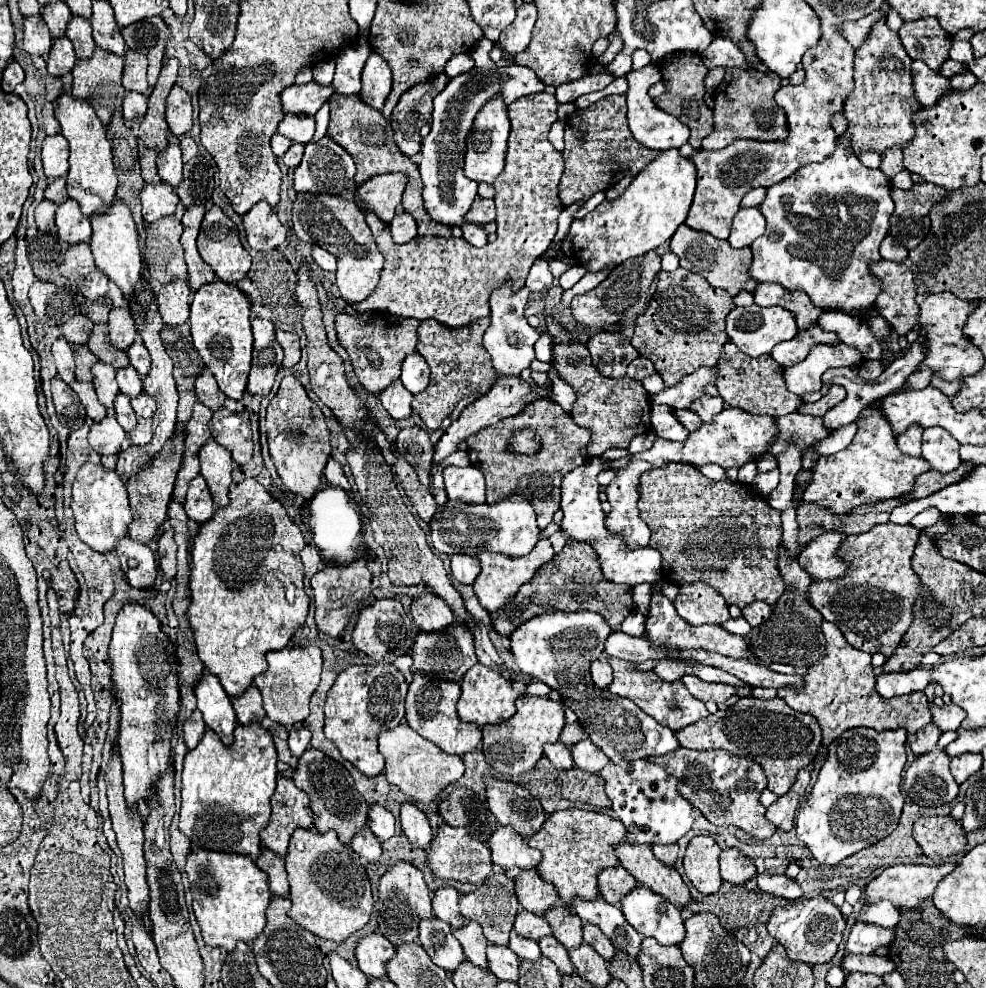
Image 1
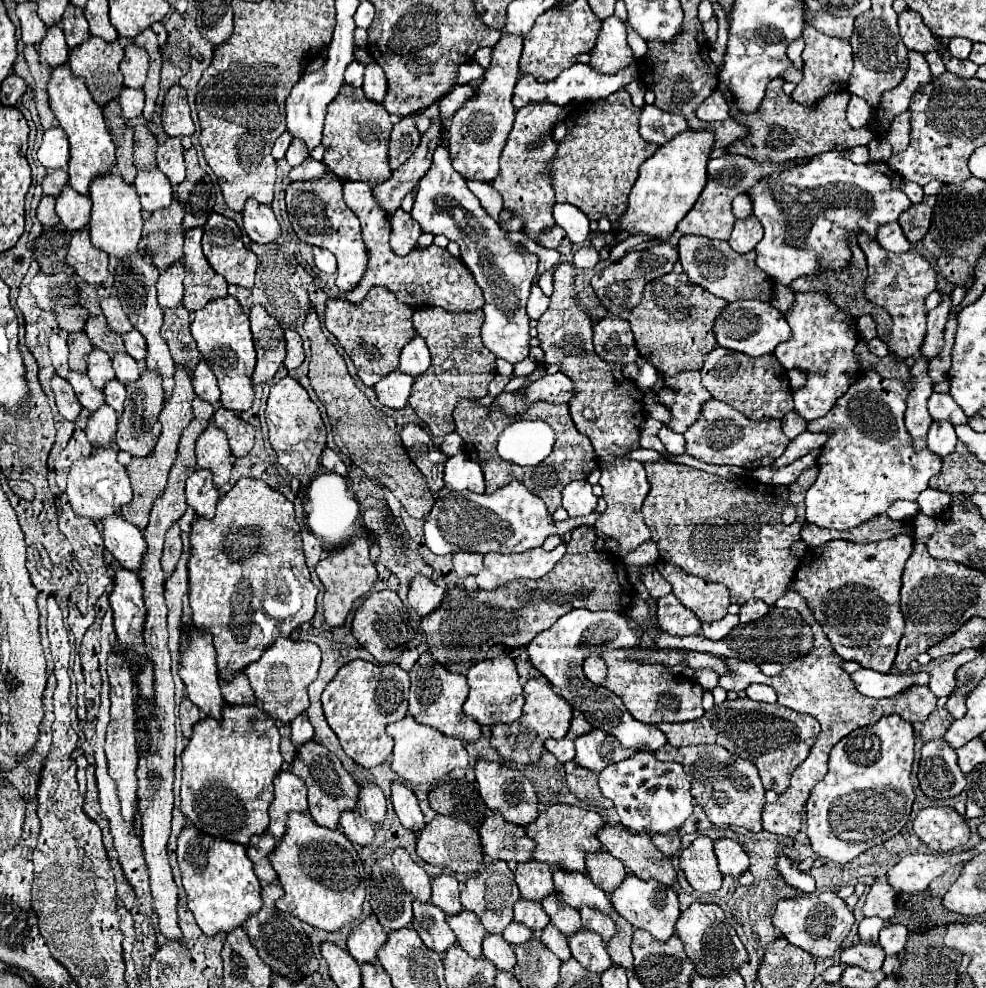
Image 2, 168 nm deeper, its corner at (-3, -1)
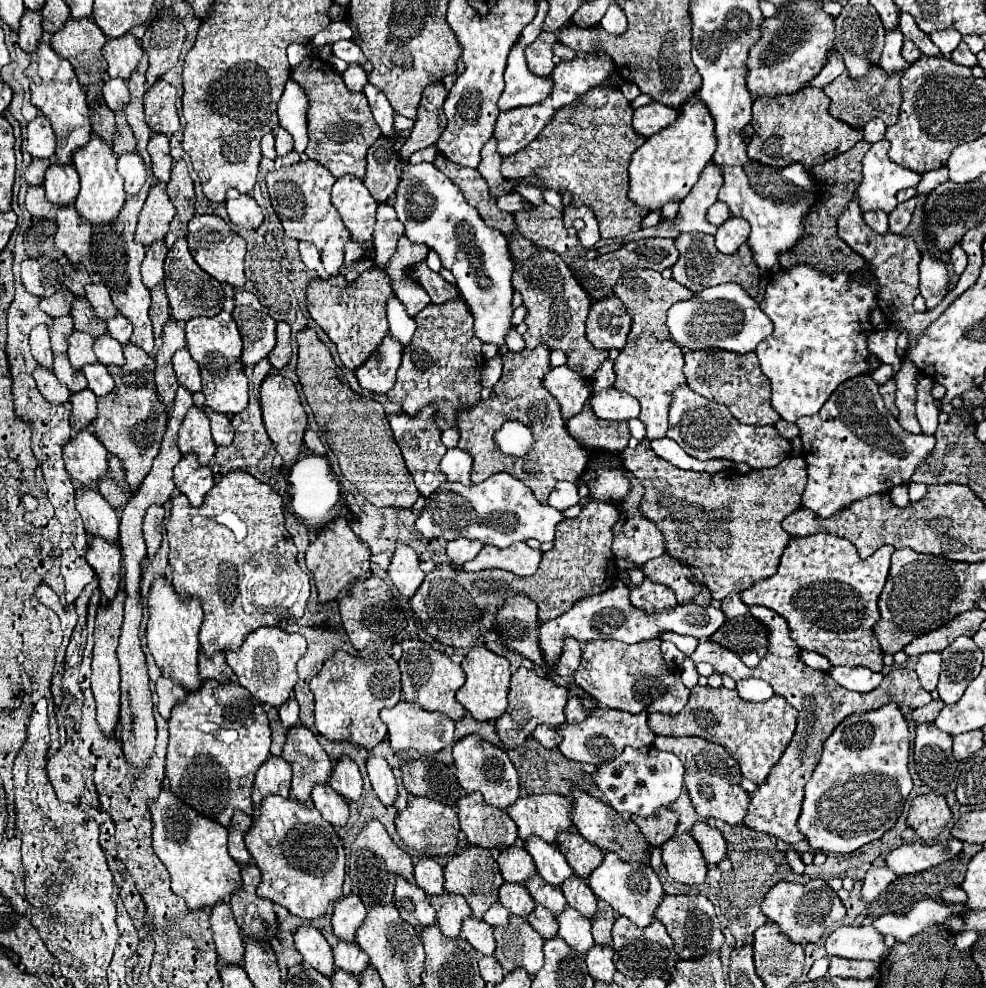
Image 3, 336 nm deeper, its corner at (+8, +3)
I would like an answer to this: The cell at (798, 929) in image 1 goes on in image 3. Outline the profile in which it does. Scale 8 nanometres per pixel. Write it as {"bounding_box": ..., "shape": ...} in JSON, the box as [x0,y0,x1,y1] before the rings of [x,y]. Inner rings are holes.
{"bounding_box":[761,880,845,944],"shape":[[[811,880],[807,884],[795,884],[795,882],[777,882],[763,898],[761,902],[763,914],[781,926],[781,930],[797,944],[809,944],[819,942],[825,928],[839,924],[845,918],[845,906],[841,904],[835,890],[823,882],[823,880]]]}

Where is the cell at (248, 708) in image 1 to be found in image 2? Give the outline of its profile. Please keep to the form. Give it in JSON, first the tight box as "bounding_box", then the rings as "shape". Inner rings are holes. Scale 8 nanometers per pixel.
{"bounding_box":[220,672,256,706],"shape":[[[244,672],[236,674],[236,678],[232,682],[222,680],[220,686],[222,686],[222,696],[224,696],[226,704],[230,704],[230,706],[254,706],[256,704],[254,692],[252,692],[250,682]]]}

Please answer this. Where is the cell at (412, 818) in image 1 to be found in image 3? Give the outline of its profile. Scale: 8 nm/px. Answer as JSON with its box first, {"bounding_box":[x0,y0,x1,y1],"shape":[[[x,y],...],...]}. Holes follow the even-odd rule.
{"bounding_box":[367,756,397,806],"shape":[[[369,756],[367,774],[369,774],[371,786],[373,786],[375,794],[379,796],[379,800],[387,806],[393,804],[397,798],[397,784],[395,784],[395,776],[393,776],[387,760],[379,758],[379,756]]]}

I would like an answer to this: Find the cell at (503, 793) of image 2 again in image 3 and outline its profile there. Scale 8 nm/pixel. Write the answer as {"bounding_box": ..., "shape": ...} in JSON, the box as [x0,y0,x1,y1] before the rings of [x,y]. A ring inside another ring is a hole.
{"bounding_box":[453,734,519,810],"shape":[[[469,734],[453,744],[453,762],[455,762],[455,776],[457,782],[465,792],[479,790],[491,806],[497,806],[501,810],[509,808],[519,798],[519,782],[515,766],[511,764],[507,752],[503,748],[491,746],[477,734]]]}

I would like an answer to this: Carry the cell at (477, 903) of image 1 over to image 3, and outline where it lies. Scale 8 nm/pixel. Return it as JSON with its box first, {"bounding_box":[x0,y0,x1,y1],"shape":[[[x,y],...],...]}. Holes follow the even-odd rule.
{"bounding_box":[445,846,503,918],"shape":[[[467,846],[463,850],[459,850],[457,854],[449,856],[447,866],[445,866],[445,890],[451,894],[461,894],[465,896],[467,904],[473,910],[475,918],[483,918],[485,910],[495,904],[497,898],[497,890],[503,884],[503,876],[499,872],[497,862],[491,856],[491,850],[487,848],[477,848],[477,846]]]}

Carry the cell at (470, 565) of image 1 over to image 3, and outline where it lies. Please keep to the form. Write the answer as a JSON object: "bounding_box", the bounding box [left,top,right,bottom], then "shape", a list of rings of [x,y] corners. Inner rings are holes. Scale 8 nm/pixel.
{"bounding_box":[447,538,483,566],"shape":[[[457,538],[447,542],[447,556],[455,566],[463,566],[467,560],[475,558],[481,548],[483,548],[481,542],[475,542],[469,538]]]}

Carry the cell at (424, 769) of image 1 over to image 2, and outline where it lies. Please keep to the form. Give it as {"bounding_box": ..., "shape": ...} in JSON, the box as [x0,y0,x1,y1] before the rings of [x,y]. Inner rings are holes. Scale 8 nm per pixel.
{"bounding_box":[386,716,468,786],"shape":[[[406,716],[400,722],[390,724],[386,728],[386,734],[394,740],[392,772],[404,784],[436,786],[454,768],[468,768],[468,754],[464,750],[464,744],[458,738],[448,738],[448,736],[440,734],[438,730],[432,730],[430,726],[422,726],[422,724],[414,722],[412,716]]]}

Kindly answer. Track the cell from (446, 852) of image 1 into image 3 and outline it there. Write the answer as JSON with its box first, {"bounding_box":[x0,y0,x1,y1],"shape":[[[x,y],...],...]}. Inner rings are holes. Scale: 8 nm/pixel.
{"bounding_box":[395,796,461,856],"shape":[[[411,796],[411,800],[407,802],[407,808],[397,814],[395,826],[405,846],[411,850],[417,850],[423,856],[443,856],[443,854],[457,852],[457,836],[461,828],[459,828],[457,814],[451,806],[443,806],[441,802],[435,802],[431,798]]]}

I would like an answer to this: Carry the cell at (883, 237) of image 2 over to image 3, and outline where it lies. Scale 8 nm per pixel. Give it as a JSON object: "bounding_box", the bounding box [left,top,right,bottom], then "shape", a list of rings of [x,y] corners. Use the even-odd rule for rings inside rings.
{"bounding_box":[863,210,889,234],"shape":[[[871,210],[871,212],[865,212],[863,214],[863,220],[867,226],[871,226],[875,232],[879,234],[887,234],[889,232],[889,226],[887,226],[887,212],[881,212],[881,210]]]}

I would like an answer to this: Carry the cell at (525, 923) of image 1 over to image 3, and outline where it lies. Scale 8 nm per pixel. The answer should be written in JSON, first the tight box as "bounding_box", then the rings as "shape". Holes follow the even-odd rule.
{"bounding_box":[499,882,535,918],"shape":[[[503,882],[503,886],[499,888],[499,902],[509,908],[511,914],[517,914],[521,918],[527,918],[535,906],[535,900],[527,892],[527,888],[517,882]]]}

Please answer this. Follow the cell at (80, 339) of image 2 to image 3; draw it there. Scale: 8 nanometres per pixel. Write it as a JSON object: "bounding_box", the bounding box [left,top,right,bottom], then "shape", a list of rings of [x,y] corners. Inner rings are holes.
{"bounding_box":[49,314,73,354],"shape":[[[69,314],[53,318],[53,324],[49,328],[53,354],[63,354],[67,350],[67,336],[71,330],[73,330],[73,318]]]}

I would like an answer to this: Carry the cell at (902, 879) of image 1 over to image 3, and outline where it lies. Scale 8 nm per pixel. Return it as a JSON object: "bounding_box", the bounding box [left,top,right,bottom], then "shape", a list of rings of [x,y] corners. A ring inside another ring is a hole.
{"bounding_box":[887,838,963,874],"shape":[[[949,838],[945,842],[911,842],[895,848],[887,856],[887,866],[897,874],[917,874],[923,870],[929,870],[931,866],[937,866],[941,862],[951,860],[955,854],[959,854],[963,848],[963,842],[957,838]]]}

